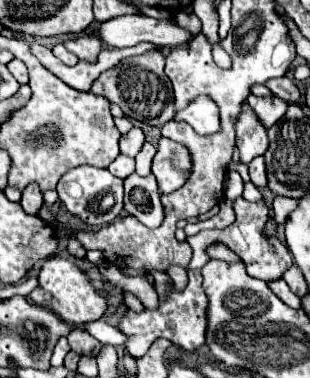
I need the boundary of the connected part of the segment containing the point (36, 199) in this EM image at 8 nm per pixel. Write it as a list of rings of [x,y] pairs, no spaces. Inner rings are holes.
[[[29,184],[25,190],[23,190],[23,198],[21,198],[21,206],[27,214],[37,214],[39,208],[43,206],[43,196],[41,196],[41,190],[37,184]]]

